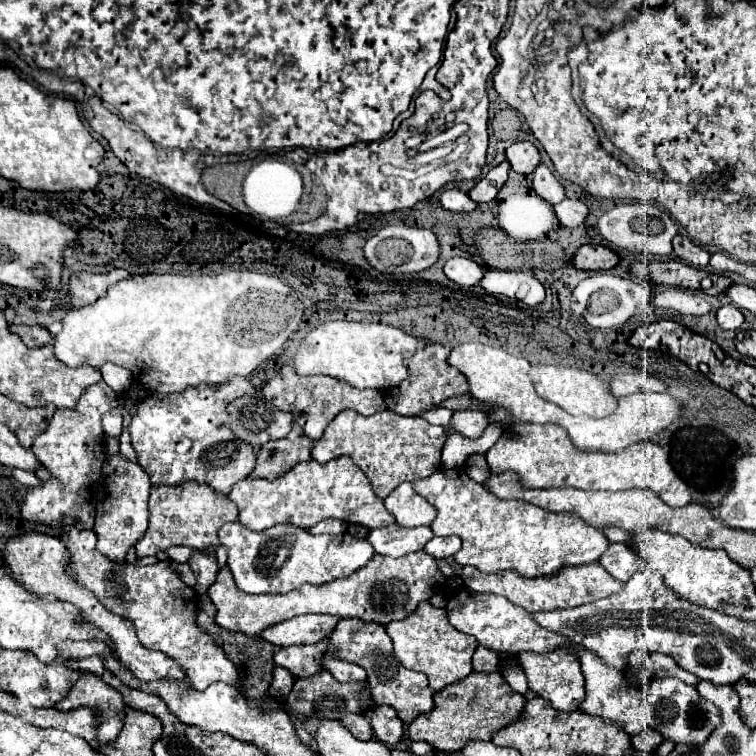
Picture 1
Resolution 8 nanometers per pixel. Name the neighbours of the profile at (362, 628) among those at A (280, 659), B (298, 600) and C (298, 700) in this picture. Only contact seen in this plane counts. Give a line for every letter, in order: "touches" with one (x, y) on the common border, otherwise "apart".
A: touches (325, 647)
B: touches (364, 621)
C: touches (369, 690)

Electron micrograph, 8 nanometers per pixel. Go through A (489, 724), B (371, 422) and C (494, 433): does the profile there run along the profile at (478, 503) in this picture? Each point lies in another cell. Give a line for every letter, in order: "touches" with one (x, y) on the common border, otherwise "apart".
A: apart
B: touches (427, 475)
C: touches (452, 468)

